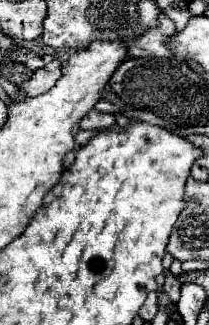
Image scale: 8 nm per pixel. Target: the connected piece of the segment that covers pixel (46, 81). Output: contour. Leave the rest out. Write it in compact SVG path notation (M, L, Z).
M52 61L52 63L48 63L46 67L38 69L34 75L30 75L30 79L28 79L26 83L18 85L20 93L22 93L24 97L36 97L36 95L46 93L46 91L52 89L54 83L62 77L60 67L62 67L60 61Z

